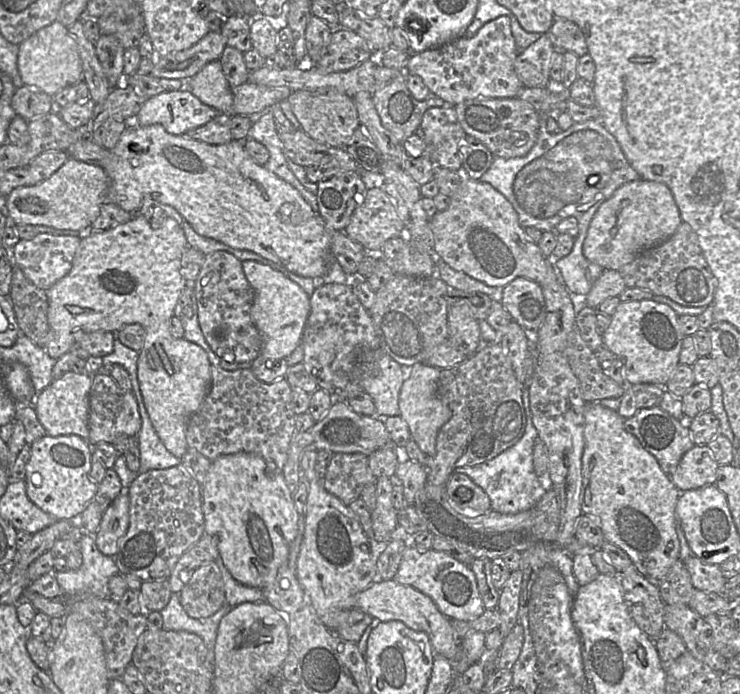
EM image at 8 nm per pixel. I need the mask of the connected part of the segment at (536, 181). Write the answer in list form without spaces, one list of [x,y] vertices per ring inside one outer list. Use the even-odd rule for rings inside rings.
[[[545,116],[541,117],[537,141],[525,156],[514,158],[495,156],[490,168],[478,180],[489,183],[511,203],[523,229],[534,227],[543,232],[554,231],[555,227],[565,218],[575,217],[577,219],[579,232],[570,254],[561,259],[549,256],[549,260],[555,264],[559,273],[559,281],[564,283],[569,292],[587,295],[604,270],[601,266],[590,262],[583,254],[583,244],[591,220],[601,204],[609,199],[619,187],[641,179],[641,177],[628,162],[616,137],[599,117],[584,122],[574,122],[565,131],[550,133],[546,128]]]

